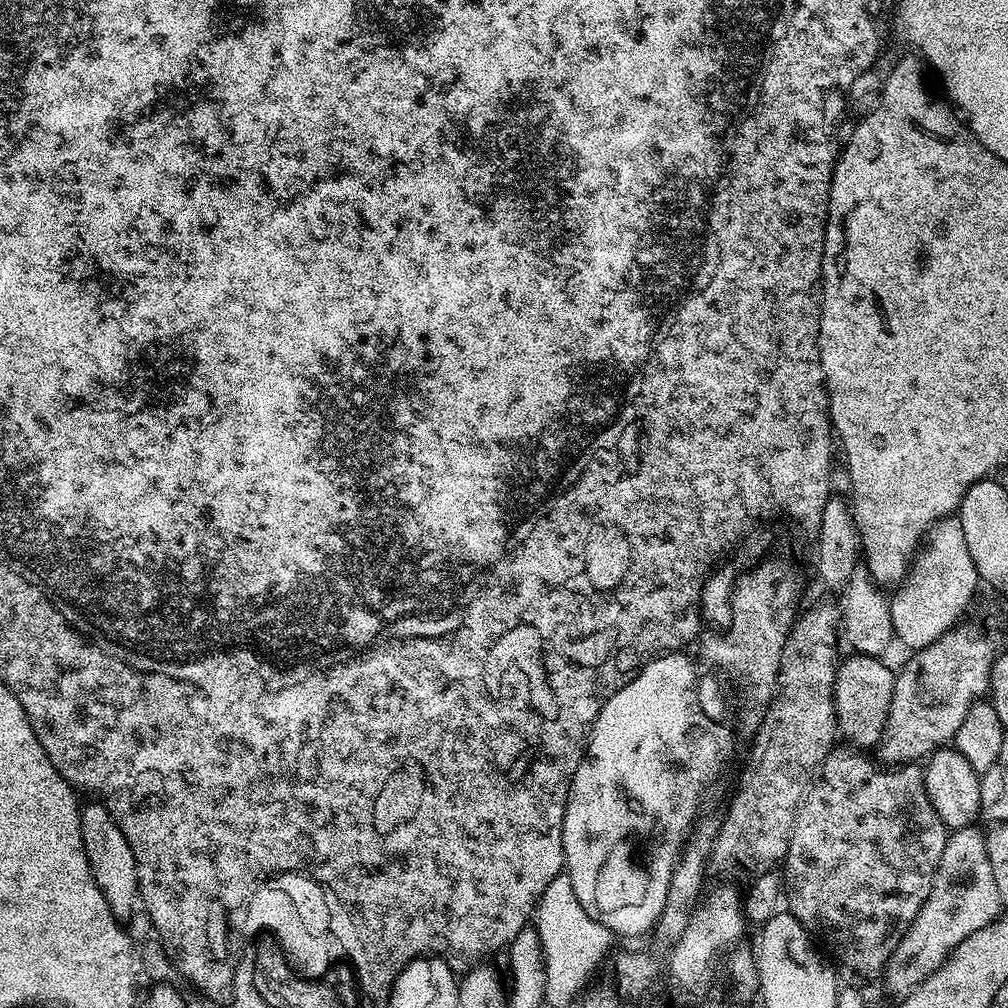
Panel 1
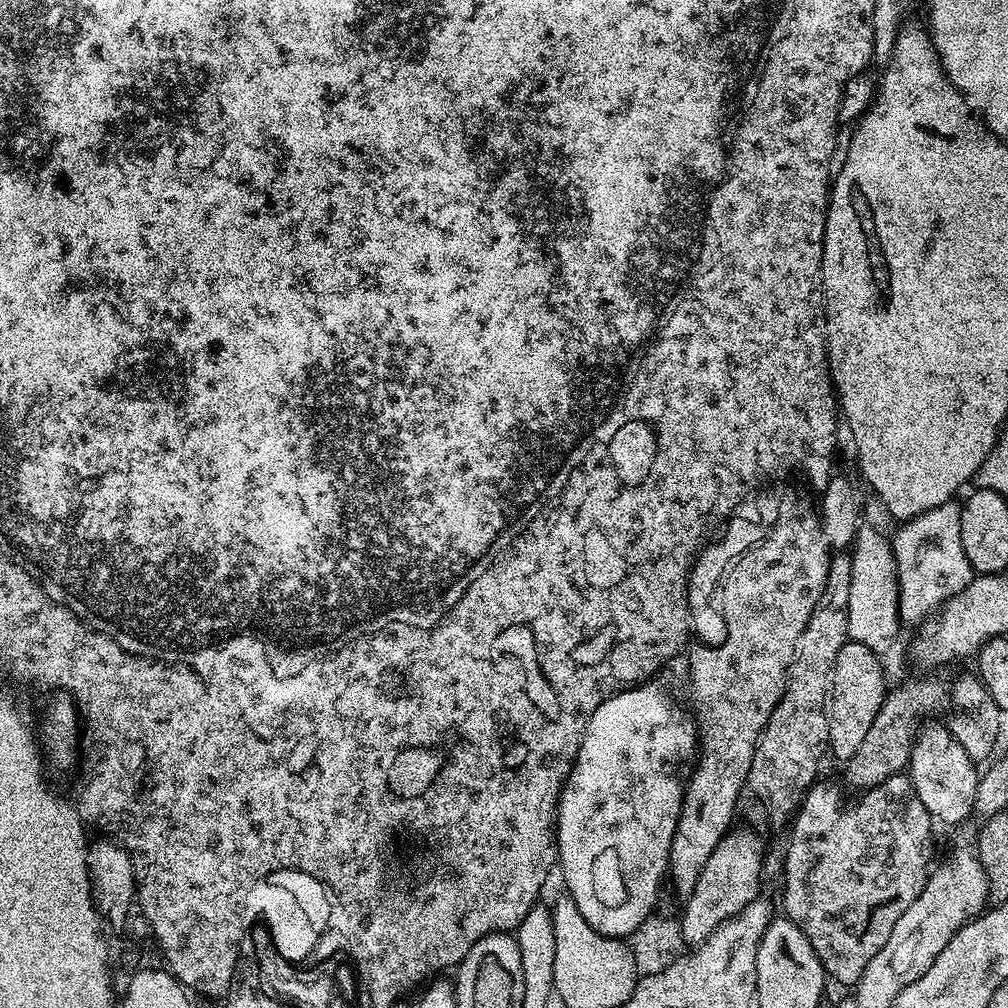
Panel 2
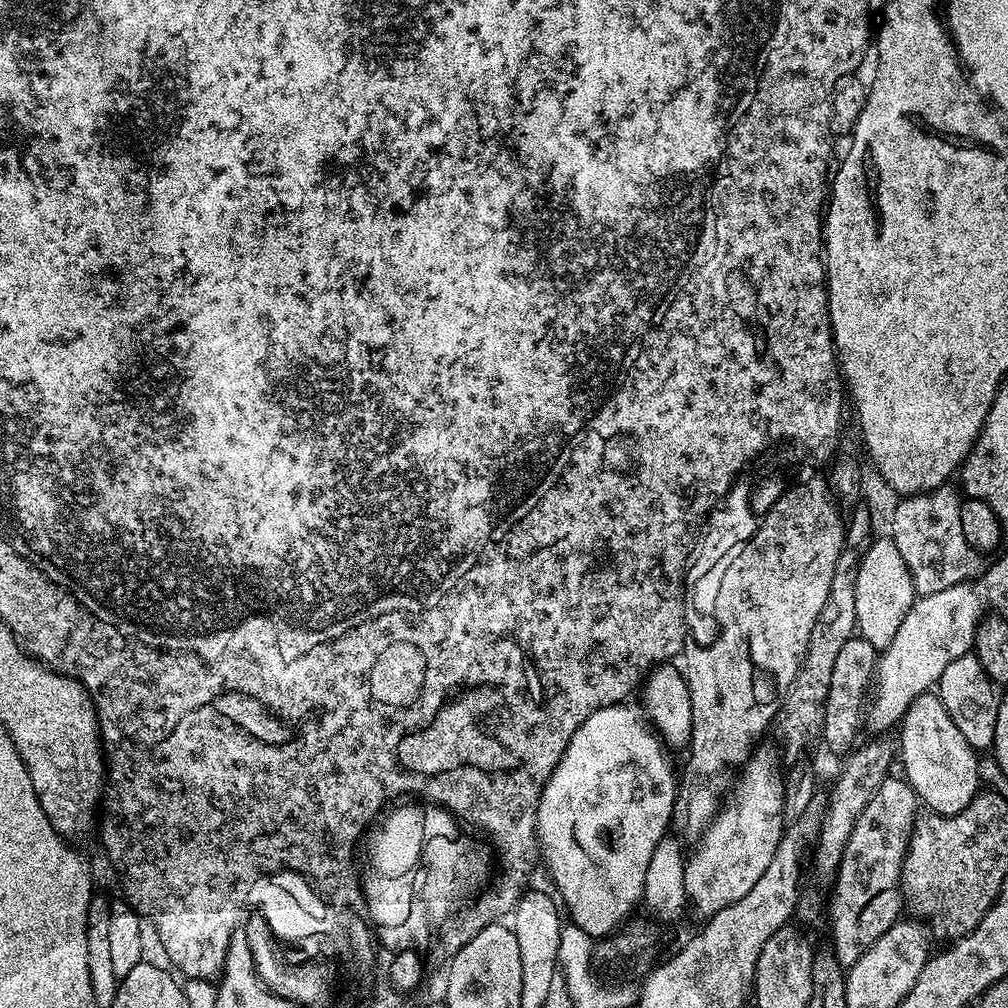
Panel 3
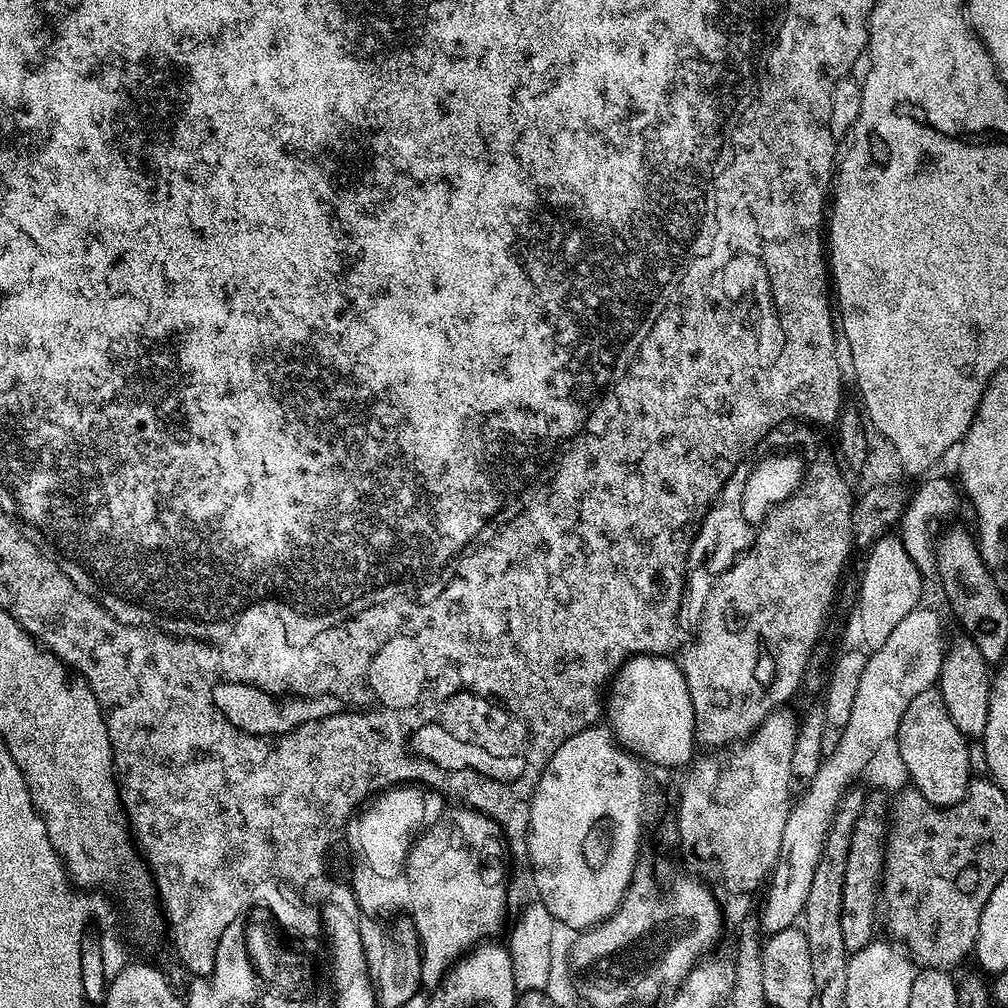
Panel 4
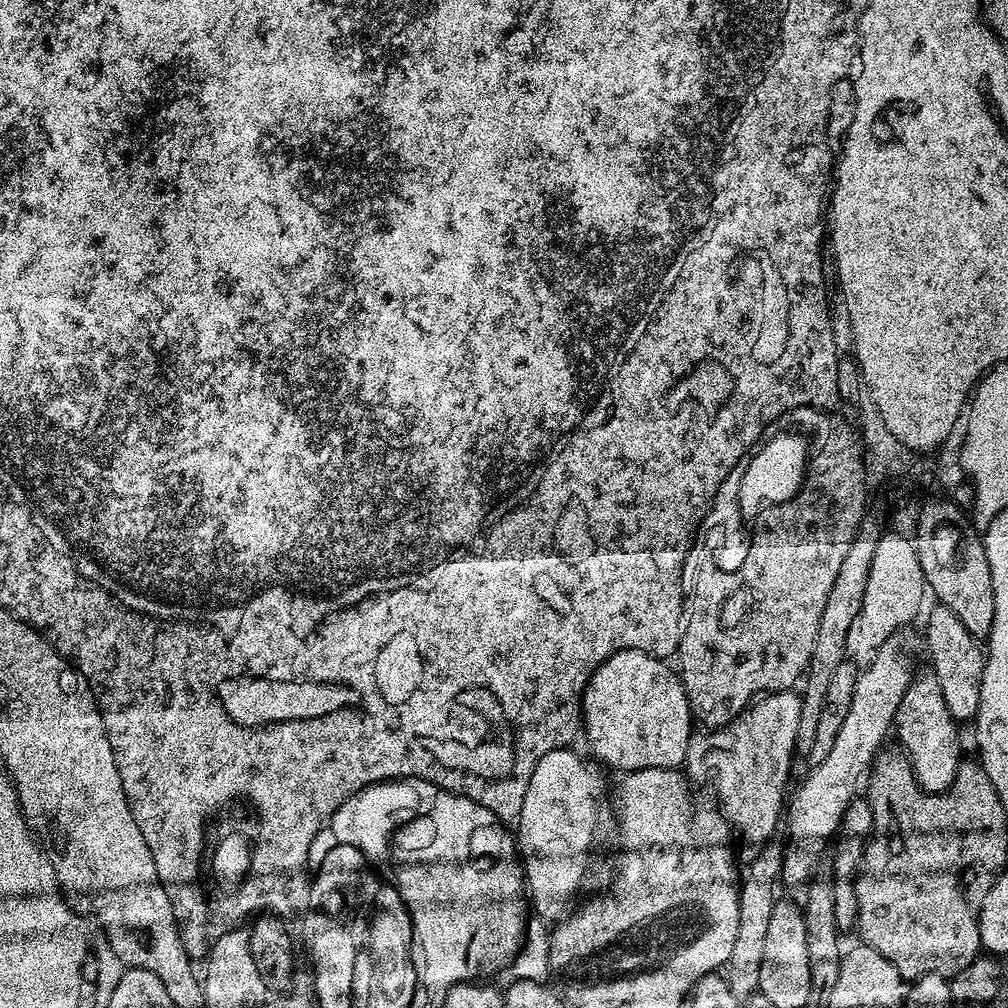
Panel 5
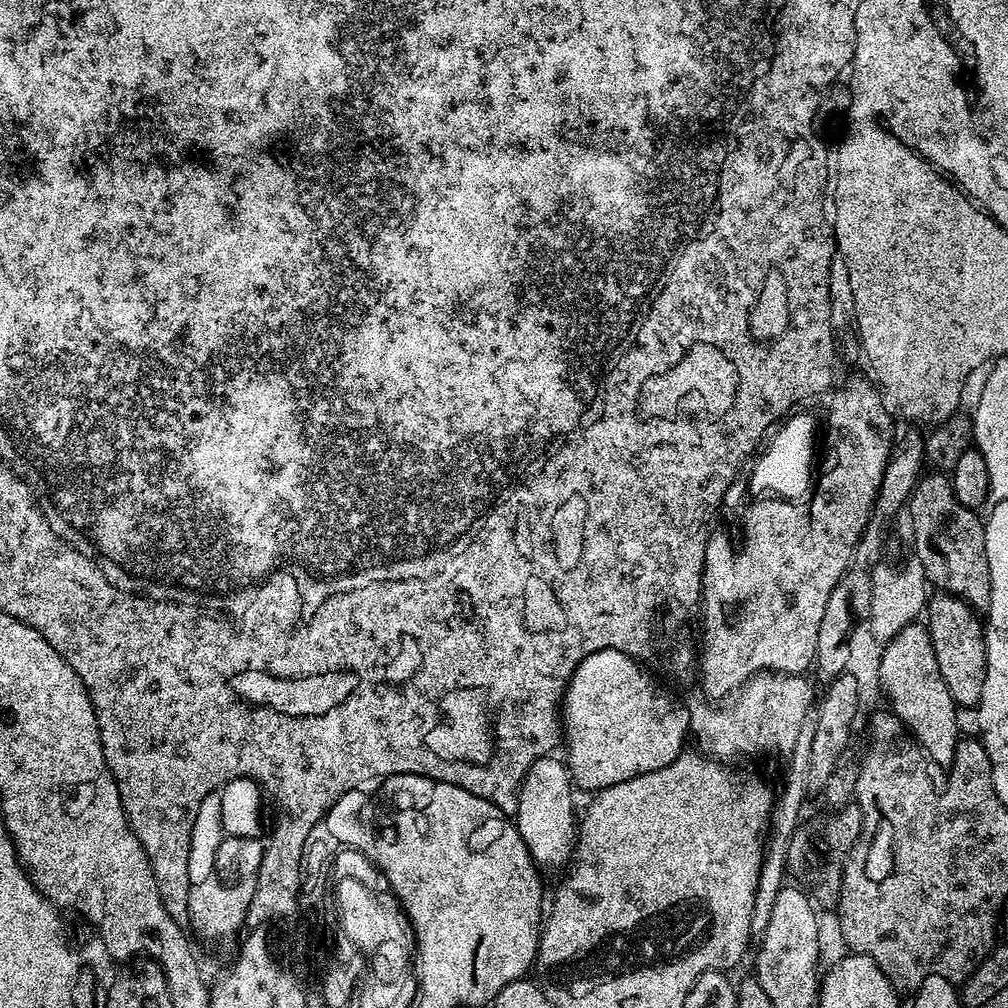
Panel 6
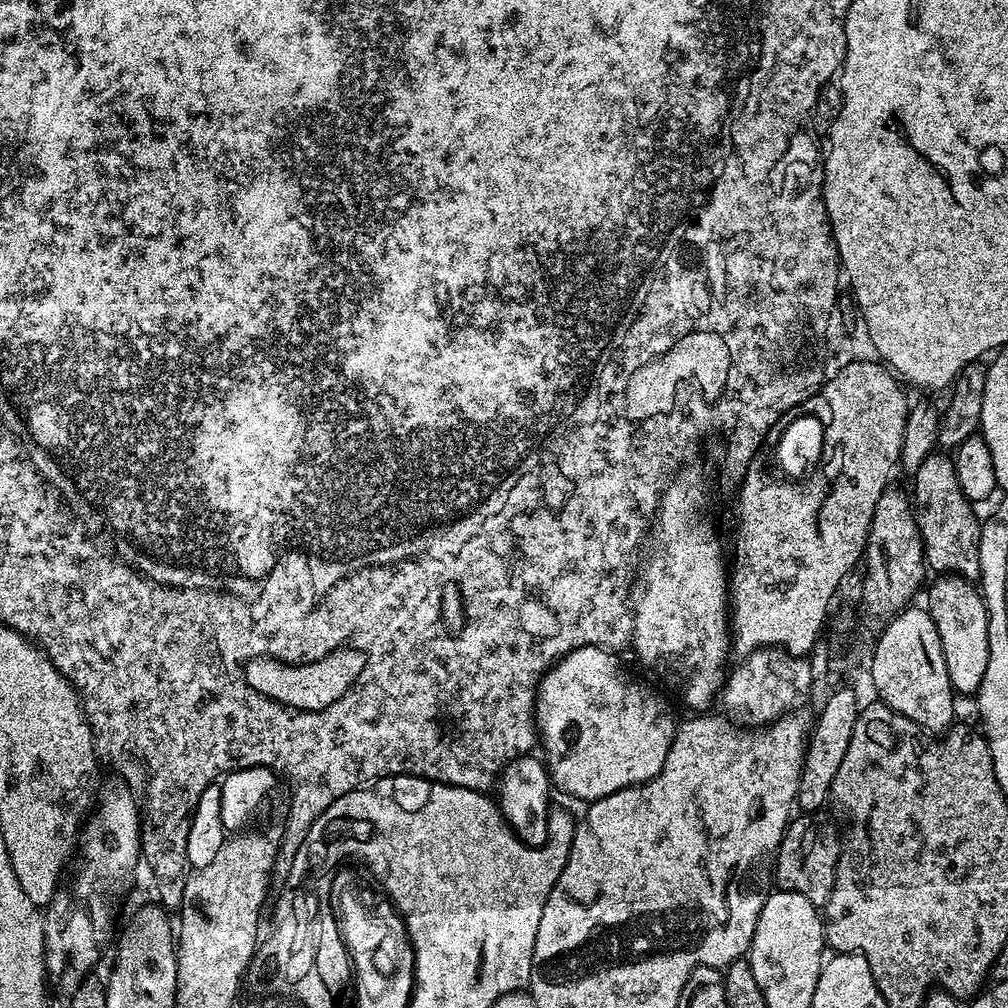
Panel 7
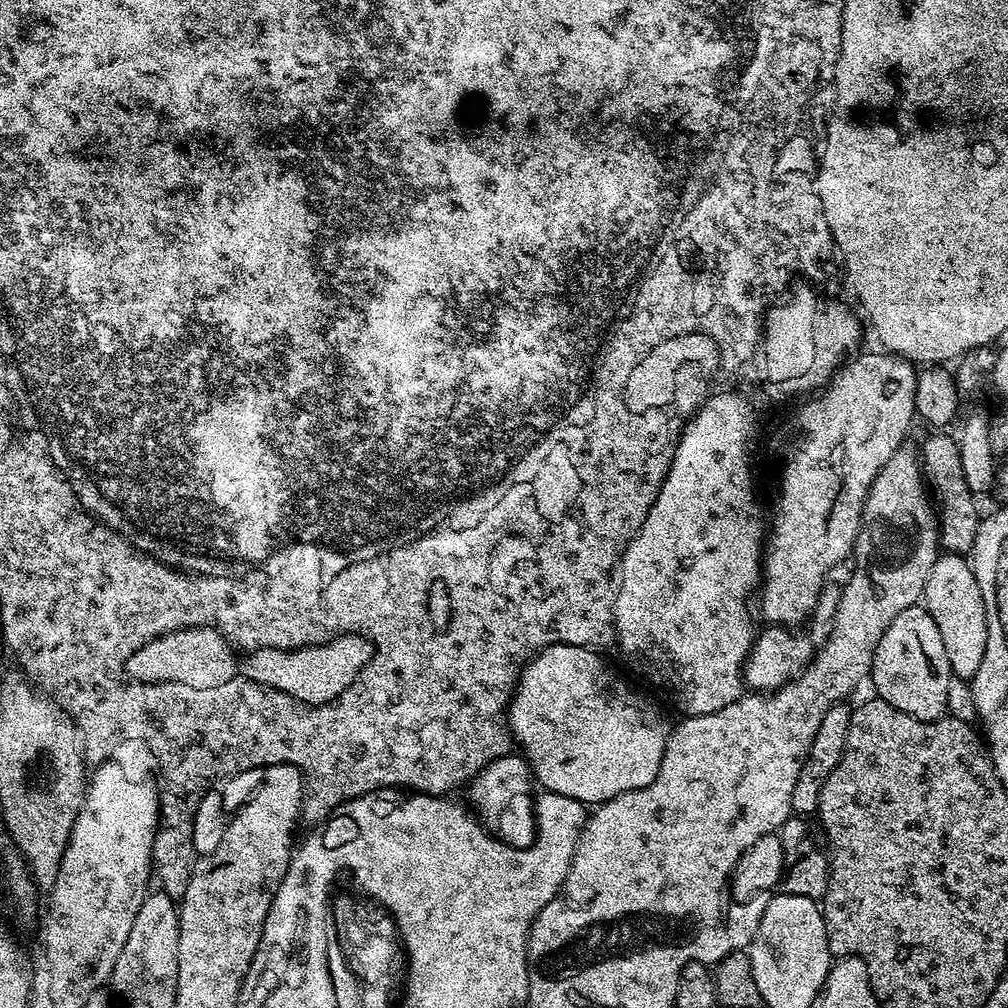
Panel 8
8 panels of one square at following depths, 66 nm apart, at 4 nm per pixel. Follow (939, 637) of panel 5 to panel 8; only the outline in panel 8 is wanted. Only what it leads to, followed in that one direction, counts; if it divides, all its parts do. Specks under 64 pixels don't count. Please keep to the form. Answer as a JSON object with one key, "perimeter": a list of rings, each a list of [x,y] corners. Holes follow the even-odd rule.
{"perimeter":[[[944,552],[937,555],[934,566],[930,566],[930,578],[926,578],[922,607],[938,622],[938,631],[942,633],[942,642],[946,646],[946,658],[950,658],[953,677],[965,682],[971,681],[973,674],[982,666],[982,654],[986,654],[986,606],[982,598],[982,590],[978,586],[978,578],[974,574],[969,557],[955,552]]]}

